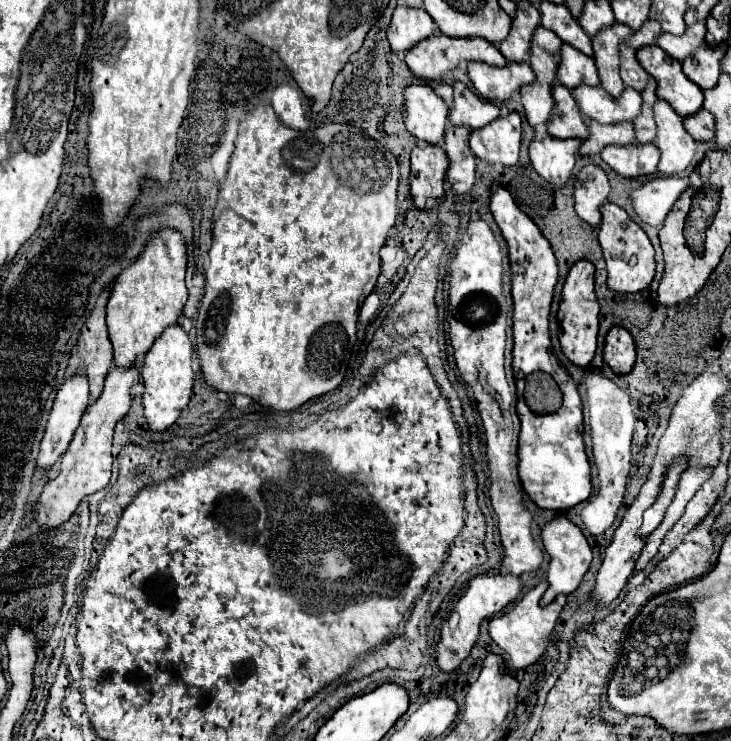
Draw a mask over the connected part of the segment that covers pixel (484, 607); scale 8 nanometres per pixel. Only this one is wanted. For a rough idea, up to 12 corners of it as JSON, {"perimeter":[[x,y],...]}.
{"perimeter":[[476,576],[442,624],[436,664],[456,670],[478,626],[522,590],[514,576]]}

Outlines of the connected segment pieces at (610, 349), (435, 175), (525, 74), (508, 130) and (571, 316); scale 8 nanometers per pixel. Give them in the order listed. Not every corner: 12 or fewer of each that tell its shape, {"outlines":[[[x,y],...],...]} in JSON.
{"outlines":[[[610,328],[604,362],[616,374],[628,374],[636,360],[632,336]],[[440,146],[412,148],[410,196],[416,208],[444,196],[448,168]],[[468,62],[486,100],[508,100],[536,78],[526,62],[504,68]],[[518,112],[472,130],[470,148],[486,162],[514,166]],[[594,264],[570,266],[558,310],[560,346],[576,366],[596,352]]]}

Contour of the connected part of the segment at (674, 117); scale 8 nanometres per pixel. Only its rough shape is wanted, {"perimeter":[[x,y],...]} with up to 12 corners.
{"perimeter":[[656,100],[658,170],[682,172],[696,150],[682,118]]}

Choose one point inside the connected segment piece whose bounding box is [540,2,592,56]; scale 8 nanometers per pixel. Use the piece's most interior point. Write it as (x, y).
(555, 17)

